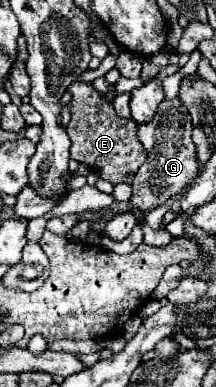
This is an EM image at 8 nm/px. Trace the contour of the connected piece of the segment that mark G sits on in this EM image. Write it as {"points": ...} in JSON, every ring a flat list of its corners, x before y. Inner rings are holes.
{"points":[[179,98,163,100,153,120,149,124,139,126,137,138,147,150,147,160,137,170,137,176,133,178,133,184,131,184,133,194,129,204,135,210,147,212,157,206,163,206,171,196,179,194,199,174,199,162,197,162,195,144,191,140,191,130,193,126,189,120,189,112]]}

